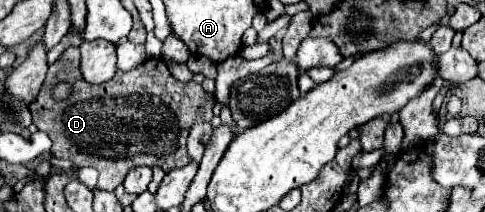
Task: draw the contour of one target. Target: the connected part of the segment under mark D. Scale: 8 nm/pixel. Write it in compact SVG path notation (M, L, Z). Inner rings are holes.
M68 47L56 59L56 63L52 63L48 67L46 81L44 81L40 93L36 95L36 99L30 103L34 125L52 139L52 153L56 157L70 159L76 169L80 169L80 167L98 169L100 177L98 177L96 187L106 189L106 191L114 191L124 181L124 177L128 175L128 171L132 167L138 167L138 165L154 167L156 165L164 173L168 173L174 167L184 167L186 163L192 161L186 151L186 137L190 133L192 121L196 115L206 117L206 121L210 121L212 105L214 105L214 99L206 97L204 89L198 83L194 83L194 81L182 83L182 81L174 79L172 73L168 71L168 65L164 63L164 59L146 59L132 71L126 71L126 73L116 71L116 75L110 81L100 83L100 85L90 85L82 79L78 63L80 63L78 47ZM58 81L70 81L74 85L74 97L70 97L70 101L64 101L62 105L54 103L50 99L50 89Z

